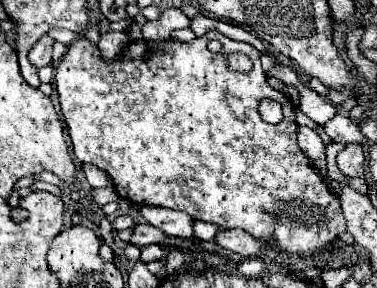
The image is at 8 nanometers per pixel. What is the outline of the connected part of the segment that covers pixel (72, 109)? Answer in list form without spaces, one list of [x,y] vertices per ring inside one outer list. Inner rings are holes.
[[[207,32],[201,38],[195,38],[193,42],[177,42],[177,40],[157,40],[157,42],[131,42],[125,52],[121,54],[119,60],[115,60],[113,64],[103,64],[99,58],[99,48],[93,46],[87,38],[75,40],[69,48],[67,54],[61,58],[57,70],[55,70],[55,84],[57,84],[57,92],[59,92],[59,102],[61,102],[61,112],[67,120],[69,126],[69,136],[73,142],[73,150],[75,156],[81,162],[89,162],[95,164],[97,168],[105,170],[113,184],[115,190],[121,198],[129,198],[131,202],[139,204],[139,206],[163,206],[163,208],[173,208],[173,210],[181,210],[187,212],[189,216],[193,216],[195,220],[203,220],[203,222],[213,222],[221,228],[241,228],[247,230],[251,236],[255,238],[267,238],[279,252],[289,252],[289,254],[299,254],[299,256],[315,256],[321,254],[321,248],[331,244],[341,232],[345,232],[345,218],[341,212],[341,204],[339,198],[329,190],[329,186],[325,184],[325,180],[313,170],[313,166],[309,164],[309,158],[301,152],[301,148],[297,146],[297,122],[295,122],[295,108],[291,104],[291,100],[271,88],[267,84],[267,76],[261,68],[261,60],[259,60],[259,52],[245,44],[245,42],[235,42],[225,38],[219,32]],[[209,40],[219,40],[221,42],[221,50],[219,52],[211,52],[207,48]],[[231,52],[245,52],[251,60],[253,60],[253,70],[249,74],[237,74],[231,72],[227,68],[227,56]],[[263,98],[271,98],[277,100],[283,106],[283,120],[279,124],[267,124],[261,120],[259,116],[259,102]]]

